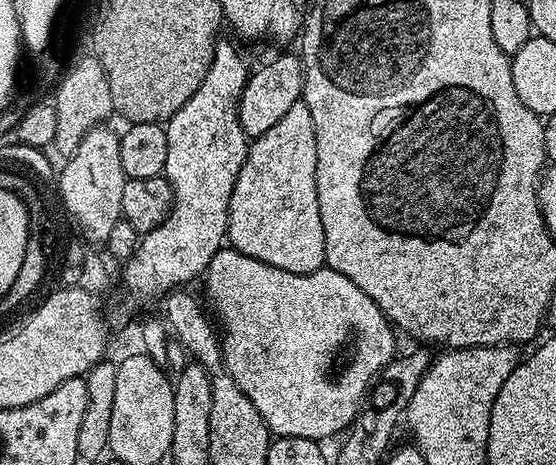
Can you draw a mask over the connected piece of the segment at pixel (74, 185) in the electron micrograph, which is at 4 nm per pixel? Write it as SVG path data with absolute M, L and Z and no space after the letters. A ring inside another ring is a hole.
M110 127L90 129L88 135L76 147L73 157L61 166L57 174L57 190L61 194L61 204L74 216L81 236L87 242L105 243L116 222L122 220L122 198L124 183L128 180L124 167L120 167L119 134Z

